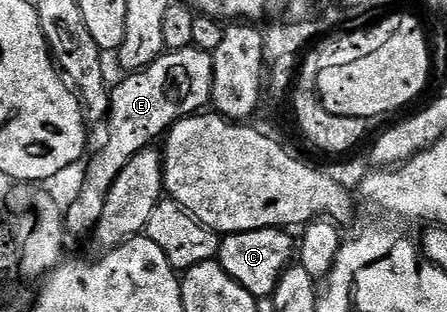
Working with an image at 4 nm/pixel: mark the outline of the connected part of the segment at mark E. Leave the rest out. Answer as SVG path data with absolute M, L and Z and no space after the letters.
M189 48L169 50L160 55L154 64L141 70L133 70L123 75L117 86L111 87L110 108L103 123L95 127L90 138L90 153L87 155L88 167L80 182L76 199L65 209L62 221L65 231L76 238L84 238L93 233L102 220L102 208L106 208L106 196L114 188L114 180L138 156L138 152L149 149L156 137L167 135L176 122L201 113L211 103L214 68L212 55Z

